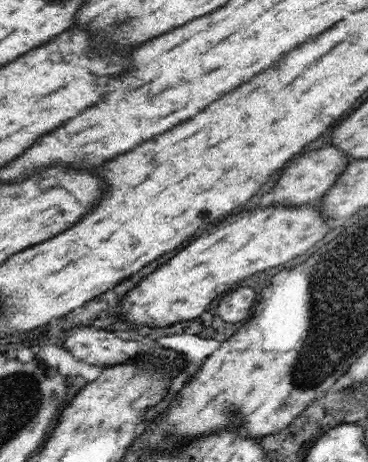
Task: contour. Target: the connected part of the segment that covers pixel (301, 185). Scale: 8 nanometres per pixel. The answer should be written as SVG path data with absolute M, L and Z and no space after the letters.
M332 145L324 147L324 149L318 149L318 151L310 151L308 155L292 159L292 163L288 163L288 167L284 169L278 185L272 191L274 193L274 203L306 205L306 203L310 203L314 199L324 197L326 191L334 185L338 175L341 175L351 160L338 147L332 147Z

